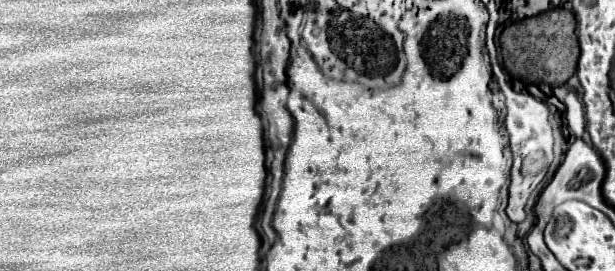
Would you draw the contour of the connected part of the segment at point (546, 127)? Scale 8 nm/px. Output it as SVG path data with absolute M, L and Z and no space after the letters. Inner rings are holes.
M497 58L491 60L493 62L493 72L495 78L501 86L501 92L505 94L505 105L507 114L505 118L505 129L511 140L511 152L513 152L513 168L511 168L511 186L509 186L509 206L507 206L507 216L513 222L523 222L525 220L525 202L529 198L529 194L533 192L533 188L545 178L552 162L554 136L552 122L550 121L550 109L543 100L537 100L531 94L519 94L515 90L511 90L511 86L507 84L507 76L503 72L503 68L499 66Z

